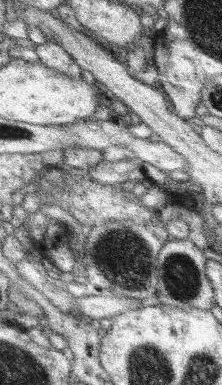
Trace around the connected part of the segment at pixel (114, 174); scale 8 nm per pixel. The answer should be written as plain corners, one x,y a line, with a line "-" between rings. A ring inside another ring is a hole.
102,160
95,169
90,171
90,177
100,184
112,186
127,185
133,183
145,183
150,181
144,167
136,165
134,161
106,161

